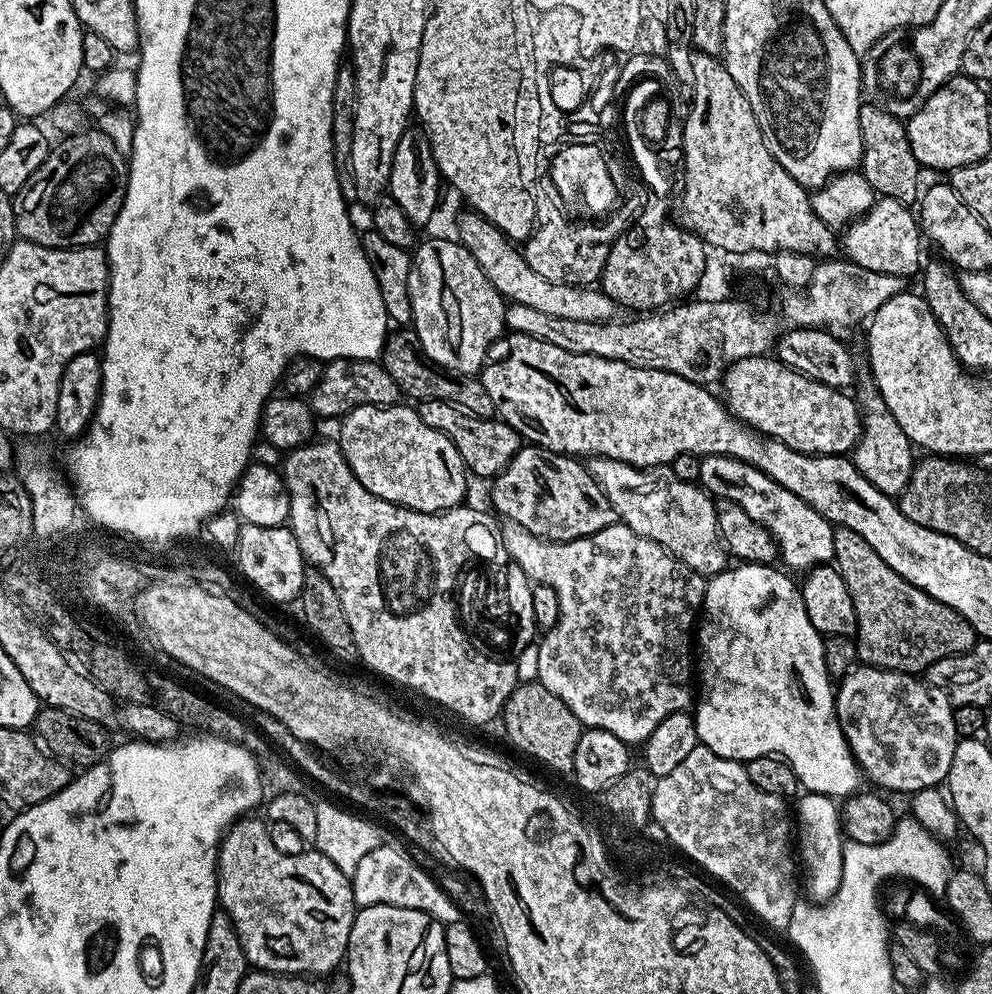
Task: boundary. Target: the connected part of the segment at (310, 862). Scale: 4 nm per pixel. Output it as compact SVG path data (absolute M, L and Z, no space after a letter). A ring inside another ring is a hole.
M256 818L237 820L225 831L224 838L220 841L220 857L216 860L216 895L219 907L234 922L242 950L253 969L283 972L286 976L327 977L345 963L348 954L350 930L358 911L352 893L352 881L319 850L300 852L297 856L283 852L264 829L265 821L252 819Z

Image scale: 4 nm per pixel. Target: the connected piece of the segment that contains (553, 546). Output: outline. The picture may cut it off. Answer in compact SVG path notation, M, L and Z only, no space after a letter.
M619 522L598 530L593 536L583 536L577 540L563 542L543 540L540 536L531 536L526 529L517 524L505 523L503 527L502 548L506 556L509 556L507 559L513 564L522 566L522 570L528 575L529 580L546 586L554 586L554 594L558 594L558 602L560 603L558 622L549 632L543 633L542 639L539 641L536 680L542 686L546 686L546 690L550 690L550 694L560 696L562 702L566 702L566 706L570 706L572 713L580 719L584 728L606 730L610 734L614 734L614 738L618 738L624 744L640 746L643 745L646 738L650 738L650 734L654 734L654 726L658 726L658 722L662 722L662 718L670 718L670 714L686 712L693 707L694 688L693 685L691 688L688 683L691 680L693 683L694 680L694 629L697 627L698 617L704 607L705 577L690 570L690 566L682 563L677 556L669 554L662 546L650 542L650 538L642 538L638 534L634 534L634 530L630 530Z

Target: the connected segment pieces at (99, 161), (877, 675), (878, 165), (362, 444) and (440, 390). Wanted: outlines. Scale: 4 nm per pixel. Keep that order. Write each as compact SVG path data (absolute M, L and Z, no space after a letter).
M96 126L65 135L61 140L64 141L49 151L46 162L42 162L42 166L30 174L30 182L22 186L20 193L13 199L16 235L21 240L29 240L43 248L87 248L99 245L120 213L128 189L129 161L114 146L113 139L100 132Z
M857 666L839 681L838 687L835 689L836 694L836 717L840 723L840 729L845 738L848 739L848 745L852 751L852 756L856 760L856 764L860 767L861 773L865 777L868 776L873 780L875 787L880 790L889 788L892 792L908 792L907 794L915 794L926 790L927 788L936 788L943 785L948 779L948 771L950 770L950 762L954 758L954 750L956 749L956 741L958 739L954 730L954 718L952 717L953 703L949 700L946 693L937 688L931 689L923 679L917 678L915 675L906 672L891 672L885 668L870 668L867 666Z
M864 102L860 105L860 133L864 150L859 171L863 172L866 182L870 182L872 191L885 200L915 205L922 188L922 166L914 158L914 150L910 150L905 121L899 120L894 114L886 114L886 110L882 110L877 104Z
M401 402L390 407L358 406L348 412L339 424L340 436L337 435L336 440L340 452L346 458L351 472L375 497L432 515L459 507L465 501L463 498L470 476L457 447L440 431L426 425L413 405L410 407Z
M400 326L384 341L382 353L384 369L401 385L401 391L415 401L442 400L448 404L460 407L480 419L491 419L496 413L496 407L480 379L474 374L462 374L458 370L450 370L430 358L426 350L422 350L422 342L411 327Z

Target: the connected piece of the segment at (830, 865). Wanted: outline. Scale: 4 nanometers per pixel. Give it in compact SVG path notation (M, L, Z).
M804 794L796 802L794 820L798 825L798 856L802 861L802 872L808 875L808 892L813 896L809 897L813 901L823 902L835 894L842 878L845 841L840 826L840 808L830 796Z

